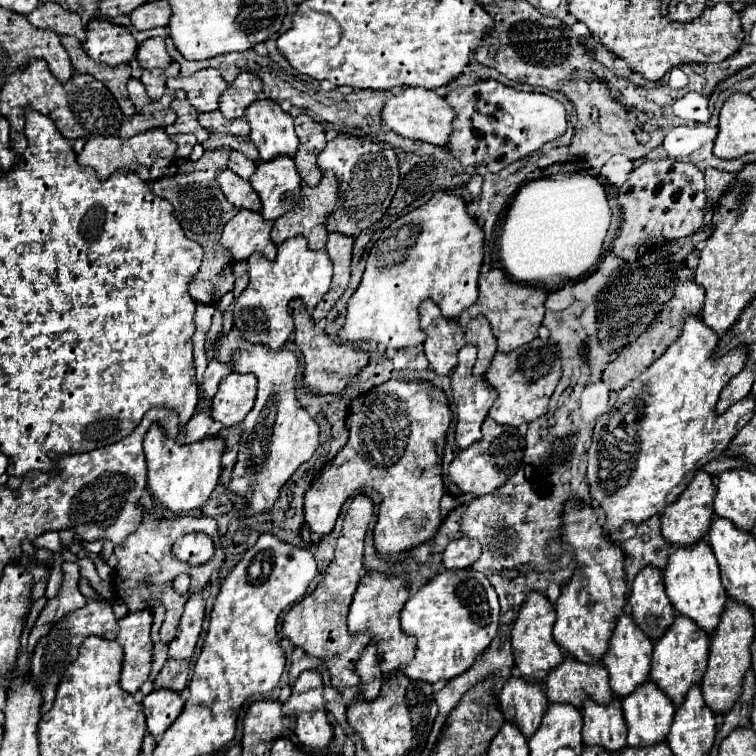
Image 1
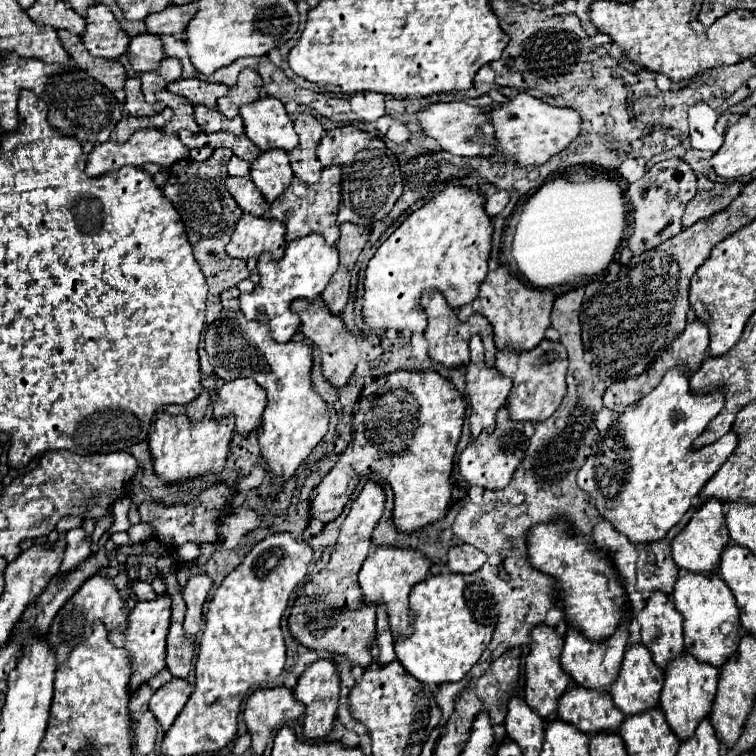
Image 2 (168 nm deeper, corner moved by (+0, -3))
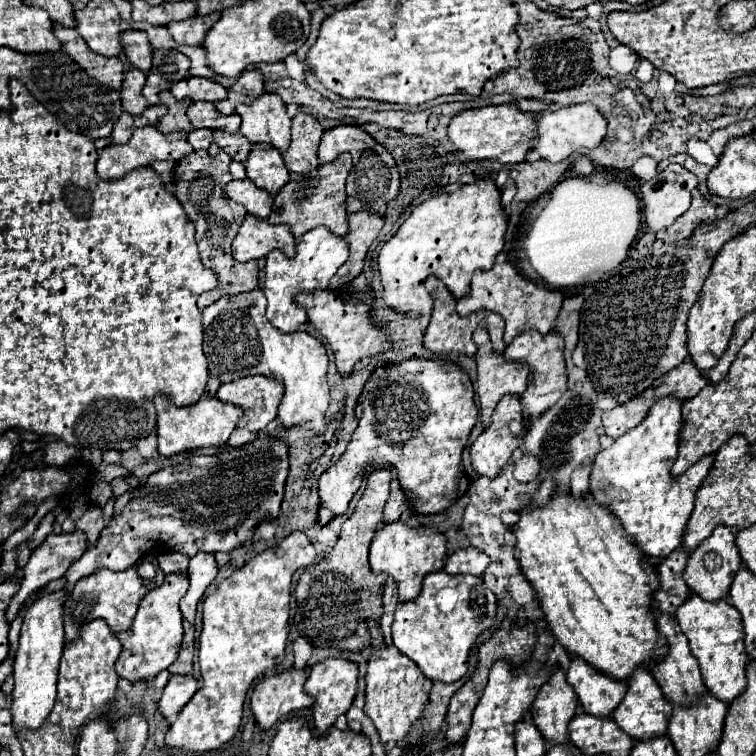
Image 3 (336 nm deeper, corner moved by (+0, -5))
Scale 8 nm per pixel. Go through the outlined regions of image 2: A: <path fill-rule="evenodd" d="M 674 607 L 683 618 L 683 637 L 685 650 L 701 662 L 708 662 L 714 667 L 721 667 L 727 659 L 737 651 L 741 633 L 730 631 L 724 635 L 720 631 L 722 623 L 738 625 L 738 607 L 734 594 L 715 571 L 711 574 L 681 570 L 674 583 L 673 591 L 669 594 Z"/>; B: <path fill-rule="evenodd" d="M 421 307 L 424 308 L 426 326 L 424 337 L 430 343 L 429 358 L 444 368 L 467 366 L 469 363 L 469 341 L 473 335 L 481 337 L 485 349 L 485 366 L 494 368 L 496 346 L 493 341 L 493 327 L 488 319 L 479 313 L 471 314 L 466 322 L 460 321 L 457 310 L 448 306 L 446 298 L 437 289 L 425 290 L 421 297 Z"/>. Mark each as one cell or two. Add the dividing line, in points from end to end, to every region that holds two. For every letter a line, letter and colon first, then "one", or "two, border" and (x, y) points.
A: one
B: one

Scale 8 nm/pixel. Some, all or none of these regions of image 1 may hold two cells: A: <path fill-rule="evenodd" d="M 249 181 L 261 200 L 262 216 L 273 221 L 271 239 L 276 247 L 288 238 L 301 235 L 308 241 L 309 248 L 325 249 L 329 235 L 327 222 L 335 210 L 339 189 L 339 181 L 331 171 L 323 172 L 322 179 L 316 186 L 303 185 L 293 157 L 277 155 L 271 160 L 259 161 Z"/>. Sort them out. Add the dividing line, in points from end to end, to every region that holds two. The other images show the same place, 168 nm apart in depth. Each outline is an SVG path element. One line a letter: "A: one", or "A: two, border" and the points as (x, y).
A: two, border (302, 184), (300, 186), (300, 196), (295, 205), (273, 221)

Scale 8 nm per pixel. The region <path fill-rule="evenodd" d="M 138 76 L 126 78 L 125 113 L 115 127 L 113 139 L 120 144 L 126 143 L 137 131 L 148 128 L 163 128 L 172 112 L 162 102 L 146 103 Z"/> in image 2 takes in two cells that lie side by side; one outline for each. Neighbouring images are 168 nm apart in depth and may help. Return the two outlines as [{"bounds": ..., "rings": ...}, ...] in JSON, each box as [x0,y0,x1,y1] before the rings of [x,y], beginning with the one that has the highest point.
[{"bounds":[125,76,165,117],"rings":[[[138,76],[126,78],[125,82],[125,113],[136,117],[153,117],[165,110],[162,102],[154,104],[146,103],[140,86]]]},{"bounds":[113,108,172,144],"rings":[[[165,108],[160,114],[156,114],[153,117],[136,117],[124,113],[122,120],[116,124],[113,139],[117,143],[123,144],[130,139],[133,133],[137,133],[137,131],[148,128],[161,129],[167,123],[171,114],[172,112],[169,108]]]}]

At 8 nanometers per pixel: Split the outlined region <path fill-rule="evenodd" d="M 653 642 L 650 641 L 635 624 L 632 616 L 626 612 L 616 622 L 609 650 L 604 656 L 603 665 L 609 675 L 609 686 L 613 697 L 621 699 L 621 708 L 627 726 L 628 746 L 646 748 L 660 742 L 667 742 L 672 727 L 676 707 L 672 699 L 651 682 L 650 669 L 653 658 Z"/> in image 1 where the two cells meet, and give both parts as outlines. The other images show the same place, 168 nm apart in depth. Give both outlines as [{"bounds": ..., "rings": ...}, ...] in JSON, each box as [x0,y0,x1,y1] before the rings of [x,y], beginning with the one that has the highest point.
[{"bounds":[603,612,653,697],"rings":[[[626,612],[616,622],[612,639],[609,641],[609,650],[604,656],[603,665],[609,675],[609,686],[613,697],[623,697],[636,691],[641,683],[651,681],[650,669],[653,658],[653,642],[650,641],[635,624],[632,616]]]},{"bounds":[621,682,676,748],"rings":[[[645,682],[636,688],[635,692],[621,699],[621,708],[627,726],[628,746],[646,748],[660,742],[667,742],[669,729],[672,727],[676,707],[672,699],[664,694],[663,689],[657,688],[654,682]]]}]

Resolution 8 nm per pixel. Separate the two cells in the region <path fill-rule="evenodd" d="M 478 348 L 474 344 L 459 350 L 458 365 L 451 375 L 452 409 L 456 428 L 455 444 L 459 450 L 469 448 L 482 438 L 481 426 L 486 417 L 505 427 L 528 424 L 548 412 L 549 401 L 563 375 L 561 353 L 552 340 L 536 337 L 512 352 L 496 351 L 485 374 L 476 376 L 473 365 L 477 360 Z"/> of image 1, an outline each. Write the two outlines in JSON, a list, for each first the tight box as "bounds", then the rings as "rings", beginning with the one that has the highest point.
[{"bounds":[483,337,563,427],"rings":[[[536,337],[512,352],[496,351],[483,376],[498,392],[488,417],[505,427],[528,424],[548,412],[549,401],[563,375],[560,349],[552,340]]]},{"bounds":[451,344,498,450],"rings":[[[474,344],[463,346],[459,350],[458,365],[451,375],[452,388],[452,409],[454,411],[454,423],[456,428],[455,444],[459,450],[469,448],[474,443],[480,442],[482,438],[481,426],[484,419],[488,417],[489,408],[494,405],[498,396],[497,390],[491,384],[488,384],[485,377],[476,376],[473,373],[473,365],[477,360],[478,348]]]}]

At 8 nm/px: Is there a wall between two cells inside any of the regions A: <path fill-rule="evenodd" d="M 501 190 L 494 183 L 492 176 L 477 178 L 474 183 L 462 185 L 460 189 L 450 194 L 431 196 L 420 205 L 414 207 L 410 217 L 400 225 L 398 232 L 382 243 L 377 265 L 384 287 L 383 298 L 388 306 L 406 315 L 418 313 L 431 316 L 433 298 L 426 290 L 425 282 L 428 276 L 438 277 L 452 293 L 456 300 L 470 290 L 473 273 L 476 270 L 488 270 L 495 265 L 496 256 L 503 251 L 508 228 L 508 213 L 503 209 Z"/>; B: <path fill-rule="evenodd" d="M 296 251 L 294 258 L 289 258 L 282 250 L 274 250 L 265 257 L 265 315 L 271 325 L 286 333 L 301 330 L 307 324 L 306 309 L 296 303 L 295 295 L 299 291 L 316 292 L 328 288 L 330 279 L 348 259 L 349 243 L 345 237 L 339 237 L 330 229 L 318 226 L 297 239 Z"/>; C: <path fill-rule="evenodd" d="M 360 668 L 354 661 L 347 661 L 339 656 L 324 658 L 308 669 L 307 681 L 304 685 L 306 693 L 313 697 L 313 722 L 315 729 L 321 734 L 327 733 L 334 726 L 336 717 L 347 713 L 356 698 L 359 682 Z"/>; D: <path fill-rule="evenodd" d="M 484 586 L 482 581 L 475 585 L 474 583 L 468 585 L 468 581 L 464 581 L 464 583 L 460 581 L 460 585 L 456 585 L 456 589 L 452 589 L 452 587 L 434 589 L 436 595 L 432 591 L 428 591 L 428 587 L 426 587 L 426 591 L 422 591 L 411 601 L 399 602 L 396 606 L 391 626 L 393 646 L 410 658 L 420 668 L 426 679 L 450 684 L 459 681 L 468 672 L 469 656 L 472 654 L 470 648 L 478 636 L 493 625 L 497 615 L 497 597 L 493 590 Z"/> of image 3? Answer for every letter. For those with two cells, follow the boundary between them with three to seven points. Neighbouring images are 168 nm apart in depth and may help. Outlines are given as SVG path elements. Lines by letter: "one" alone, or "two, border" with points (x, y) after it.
A: one
B: one
C: one
D: one

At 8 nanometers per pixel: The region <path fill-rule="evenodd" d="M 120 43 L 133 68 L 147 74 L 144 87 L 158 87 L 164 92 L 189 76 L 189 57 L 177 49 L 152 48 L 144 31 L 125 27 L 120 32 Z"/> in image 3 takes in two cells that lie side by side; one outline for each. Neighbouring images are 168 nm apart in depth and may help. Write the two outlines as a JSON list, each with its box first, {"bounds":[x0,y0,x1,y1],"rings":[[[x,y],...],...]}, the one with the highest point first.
[{"bounds":[120,27,152,74],"rings":[[[125,27],[120,32],[120,43],[123,51],[133,68],[148,74],[152,67],[152,51],[147,33]]]},{"bounds":[146,48,190,92],"rings":[[[153,48],[152,67],[146,77],[146,85],[158,87],[159,92],[170,90],[172,85],[189,76],[190,59],[177,49]]]}]

